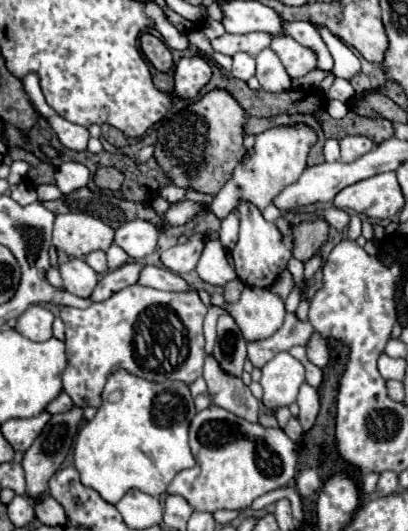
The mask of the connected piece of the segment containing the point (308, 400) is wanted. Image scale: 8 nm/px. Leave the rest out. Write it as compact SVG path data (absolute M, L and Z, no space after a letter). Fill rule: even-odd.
M305 383L301 387L301 391L299 391L297 405L301 409L299 421L301 421L301 427L303 427L303 435L307 435L311 431L311 427L315 425L315 419L317 419L317 413L319 413L319 395L317 395L317 389L313 389L311 385Z

